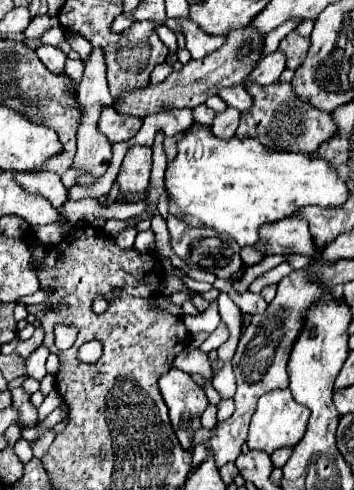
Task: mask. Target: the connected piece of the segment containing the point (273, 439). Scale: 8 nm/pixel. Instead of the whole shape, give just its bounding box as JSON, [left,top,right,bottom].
[247,389,309,455]

